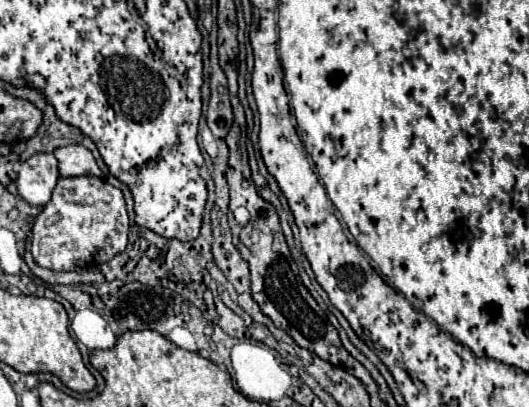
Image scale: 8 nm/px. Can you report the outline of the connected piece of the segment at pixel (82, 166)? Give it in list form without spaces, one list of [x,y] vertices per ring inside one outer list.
[[[83,145],[57,147],[53,155],[59,161],[61,177],[79,177],[79,175],[99,177],[101,175],[101,169],[97,167],[91,151],[85,149]]]

